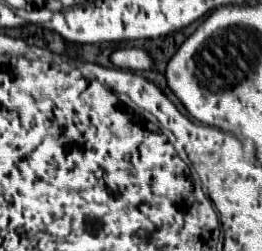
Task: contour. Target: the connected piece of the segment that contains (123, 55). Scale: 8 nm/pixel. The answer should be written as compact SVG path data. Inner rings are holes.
M117 49L111 53L109 59L119 69L129 69L129 71L153 69L153 61L143 49Z

